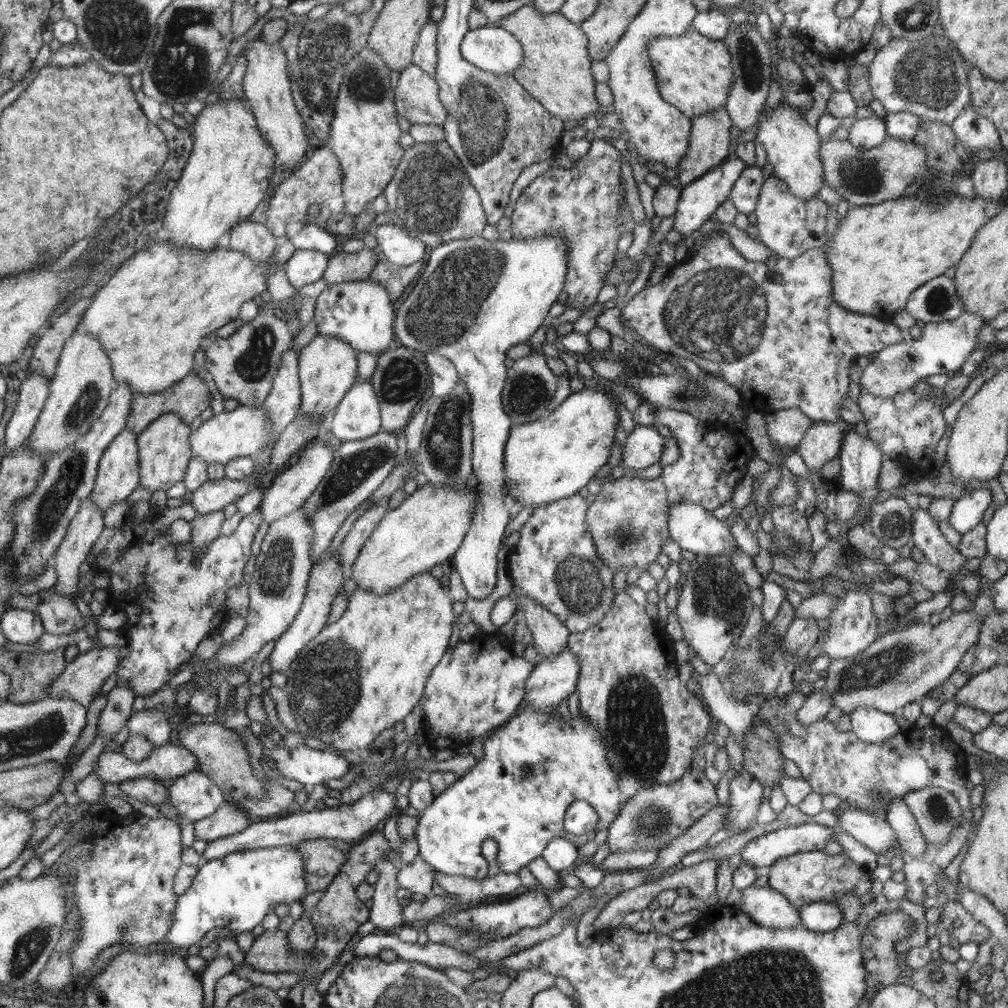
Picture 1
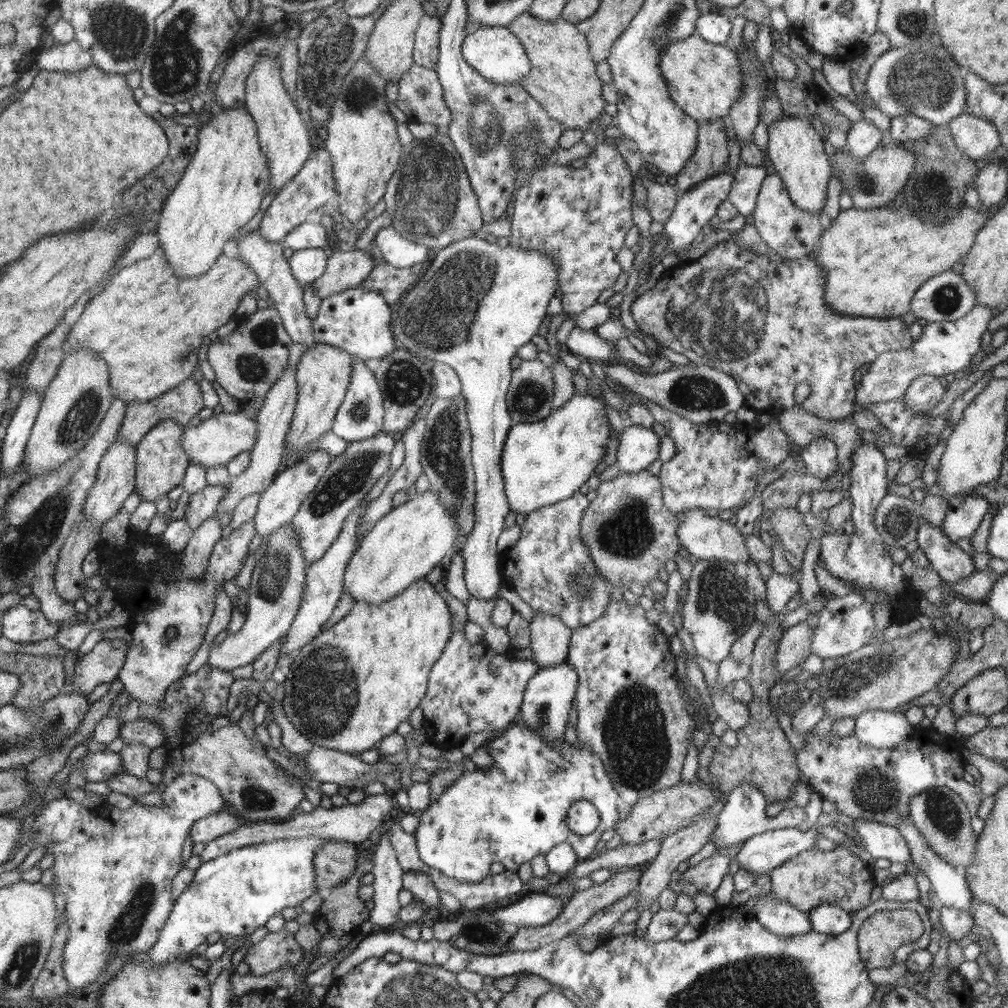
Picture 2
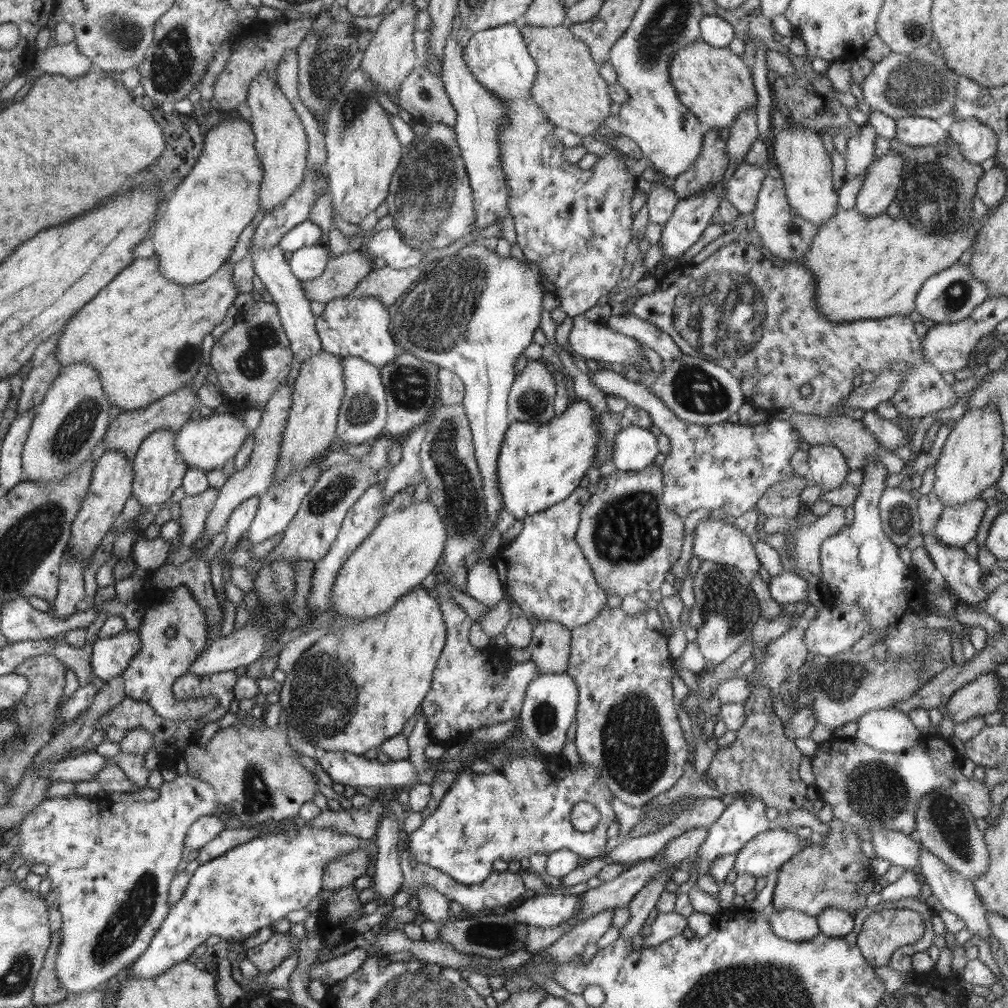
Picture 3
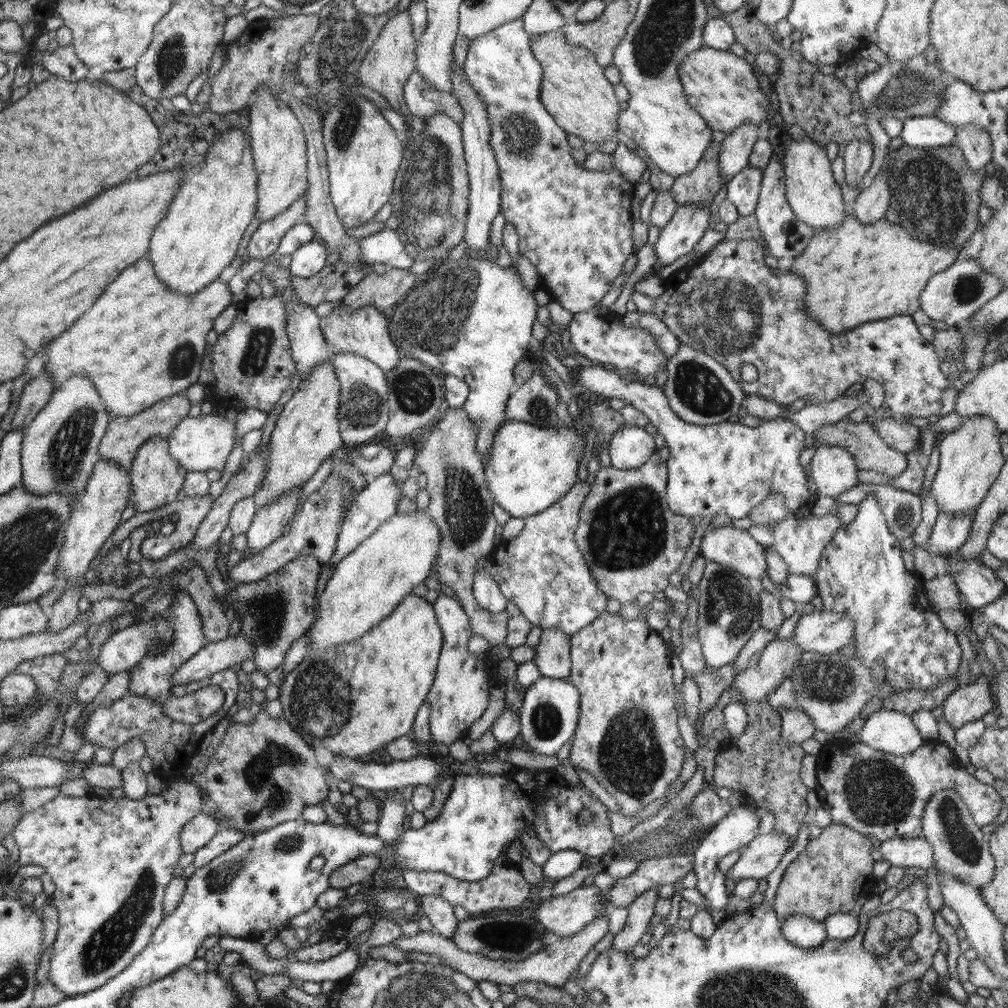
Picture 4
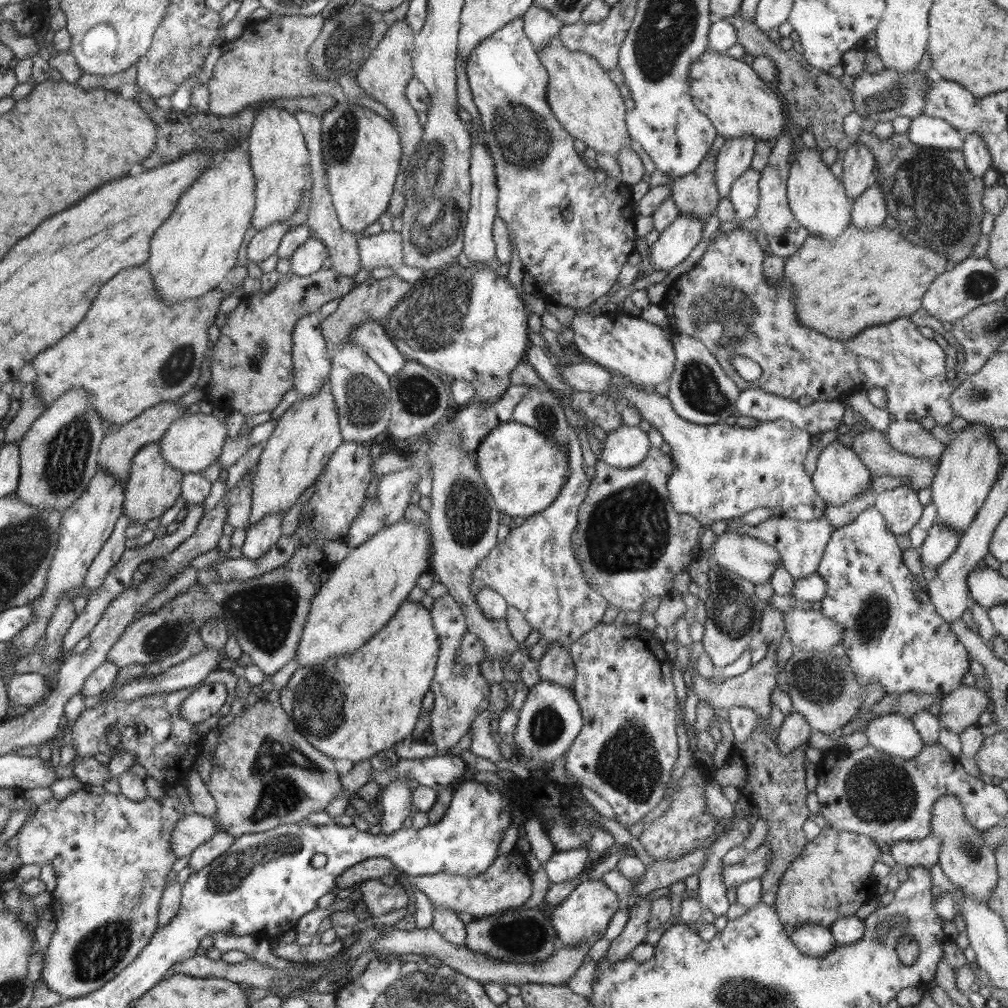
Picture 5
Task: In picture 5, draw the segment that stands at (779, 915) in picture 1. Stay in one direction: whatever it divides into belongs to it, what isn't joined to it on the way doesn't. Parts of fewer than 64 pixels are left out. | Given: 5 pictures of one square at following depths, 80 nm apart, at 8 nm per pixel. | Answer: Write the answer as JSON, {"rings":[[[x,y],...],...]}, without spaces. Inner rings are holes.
{"rings":[[[802,925],[789,933],[789,937],[804,954],[813,957],[826,954],[837,944],[831,930],[822,925]]]}

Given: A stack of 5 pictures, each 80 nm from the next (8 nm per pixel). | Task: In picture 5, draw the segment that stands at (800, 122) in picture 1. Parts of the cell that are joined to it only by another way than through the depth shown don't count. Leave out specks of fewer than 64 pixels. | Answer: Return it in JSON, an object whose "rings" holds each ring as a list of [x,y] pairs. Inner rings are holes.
{"rings":[[[802,145],[793,152],[787,180],[787,199],[792,215],[811,235],[834,240],[852,224],[854,200],[845,193],[842,181],[834,176],[830,166],[822,161],[821,151]]]}

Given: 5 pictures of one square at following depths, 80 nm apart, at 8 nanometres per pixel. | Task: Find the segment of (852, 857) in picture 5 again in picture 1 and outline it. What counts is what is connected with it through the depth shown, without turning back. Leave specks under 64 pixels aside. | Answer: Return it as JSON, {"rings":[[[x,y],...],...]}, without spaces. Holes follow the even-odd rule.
{"rings":[[[824,851],[800,852],[776,860],[769,866],[769,886],[788,899],[792,906],[819,902],[834,903],[845,894],[857,894],[861,900],[873,898],[870,872],[858,863],[850,860],[846,853],[828,856]]]}

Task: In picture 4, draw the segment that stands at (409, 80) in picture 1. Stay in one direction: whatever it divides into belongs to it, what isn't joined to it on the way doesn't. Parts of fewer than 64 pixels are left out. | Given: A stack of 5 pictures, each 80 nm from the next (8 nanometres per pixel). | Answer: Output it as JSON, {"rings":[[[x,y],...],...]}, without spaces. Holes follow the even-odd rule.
{"rings":[[[416,69],[405,82],[403,95],[408,110],[414,116],[428,119],[443,112],[458,123],[463,119],[463,108],[453,93],[435,89]]]}

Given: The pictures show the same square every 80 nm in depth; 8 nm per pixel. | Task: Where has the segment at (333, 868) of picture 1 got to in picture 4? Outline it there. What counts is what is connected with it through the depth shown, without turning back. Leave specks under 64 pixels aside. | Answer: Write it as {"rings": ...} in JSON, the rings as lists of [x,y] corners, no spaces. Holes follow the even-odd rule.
{"rings":[[[360,856],[333,870],[329,876],[329,886],[345,890],[352,884],[372,879],[371,875],[380,867],[382,867],[382,863],[378,857]]]}

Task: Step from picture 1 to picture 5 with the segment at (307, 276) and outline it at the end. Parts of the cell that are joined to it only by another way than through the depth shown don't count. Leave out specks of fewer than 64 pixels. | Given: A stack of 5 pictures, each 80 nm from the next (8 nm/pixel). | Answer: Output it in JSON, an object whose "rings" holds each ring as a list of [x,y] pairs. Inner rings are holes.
{"rings":[[[311,236],[292,254],[291,271],[297,276],[311,276],[322,269],[324,260],[329,257],[326,246]]]}

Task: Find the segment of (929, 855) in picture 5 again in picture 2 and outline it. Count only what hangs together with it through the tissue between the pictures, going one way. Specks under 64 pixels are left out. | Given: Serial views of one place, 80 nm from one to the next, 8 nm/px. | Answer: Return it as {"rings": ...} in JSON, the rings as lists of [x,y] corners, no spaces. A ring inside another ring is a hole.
{"rings":[[[856,819],[848,821],[862,839],[864,849],[875,859],[887,858],[891,862],[910,864],[908,843],[894,825],[875,820]]]}

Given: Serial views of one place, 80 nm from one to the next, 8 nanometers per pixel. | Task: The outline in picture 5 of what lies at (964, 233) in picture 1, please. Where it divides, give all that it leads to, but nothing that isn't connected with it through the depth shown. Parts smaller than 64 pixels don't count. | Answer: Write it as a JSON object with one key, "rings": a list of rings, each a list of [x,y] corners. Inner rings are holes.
{"rings":[[[850,224],[844,234],[834,240],[808,236],[794,255],[785,258],[784,281],[792,288],[796,316],[800,324],[817,330],[825,337],[848,341],[869,326],[885,325],[894,319],[912,316],[916,310],[923,307],[923,297],[930,284],[946,271],[949,265],[942,254],[910,244],[897,230],[890,230],[885,225],[864,231]]]}

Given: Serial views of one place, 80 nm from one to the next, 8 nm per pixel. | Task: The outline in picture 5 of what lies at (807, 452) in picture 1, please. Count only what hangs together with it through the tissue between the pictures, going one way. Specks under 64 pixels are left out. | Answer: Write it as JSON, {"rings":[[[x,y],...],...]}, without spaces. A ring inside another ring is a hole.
{"rings":[[[838,440],[832,441],[828,446],[821,449],[816,470],[811,479],[818,497],[830,506],[842,506],[846,502],[858,499],[862,491],[868,490],[872,484],[872,474],[864,466],[861,458],[851,447],[846,447]]]}

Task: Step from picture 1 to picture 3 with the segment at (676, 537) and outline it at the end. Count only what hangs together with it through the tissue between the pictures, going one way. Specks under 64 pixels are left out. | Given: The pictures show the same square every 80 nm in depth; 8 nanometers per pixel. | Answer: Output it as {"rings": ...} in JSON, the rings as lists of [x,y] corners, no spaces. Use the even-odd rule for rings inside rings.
{"rings":[[[701,519],[698,525],[694,529],[693,536],[693,549],[692,552],[696,555],[701,561],[709,560],[714,561],[720,564],[727,564],[735,566],[737,569],[740,569],[742,572],[746,571],[748,574],[755,575],[760,570],[760,561],[756,556],[756,551],[753,549],[753,540],[754,536],[748,536],[740,529],[736,529],[734,524],[725,523],[718,519]]]}

